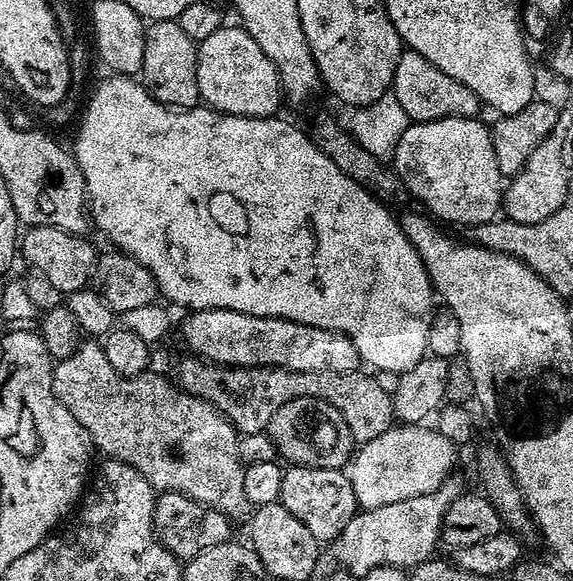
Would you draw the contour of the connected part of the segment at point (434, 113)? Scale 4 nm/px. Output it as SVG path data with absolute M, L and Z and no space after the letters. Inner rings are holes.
M408 48L402 49L399 64L395 64L391 93L395 100L399 100L403 112L407 112L410 123L444 118L477 118L483 110L481 98L475 96L467 84L459 84L459 80L455 80L455 76L447 76L447 72L439 72L431 60Z

